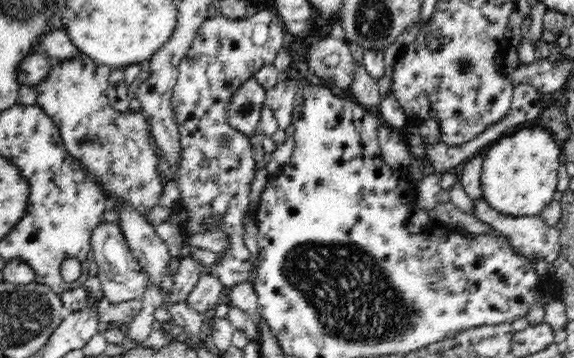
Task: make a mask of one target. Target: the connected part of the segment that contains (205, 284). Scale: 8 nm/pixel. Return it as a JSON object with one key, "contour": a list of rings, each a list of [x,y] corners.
{"contour":[[[204,274],[198,279],[198,283],[188,294],[188,306],[196,308],[198,312],[204,314],[209,309],[214,309],[218,303],[224,301],[222,291],[224,284],[218,280],[218,277],[210,274]]]}

